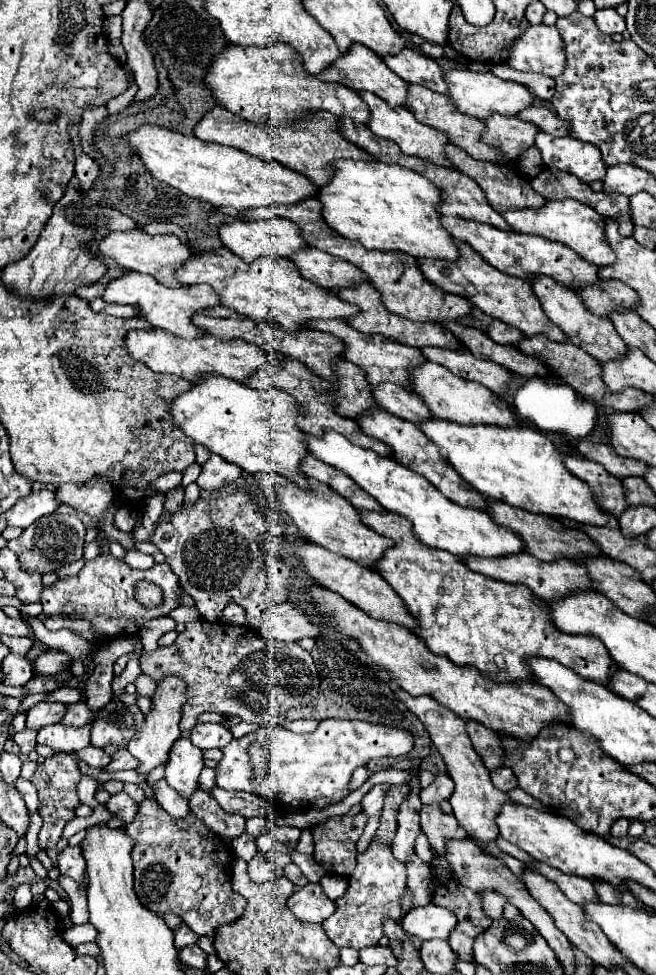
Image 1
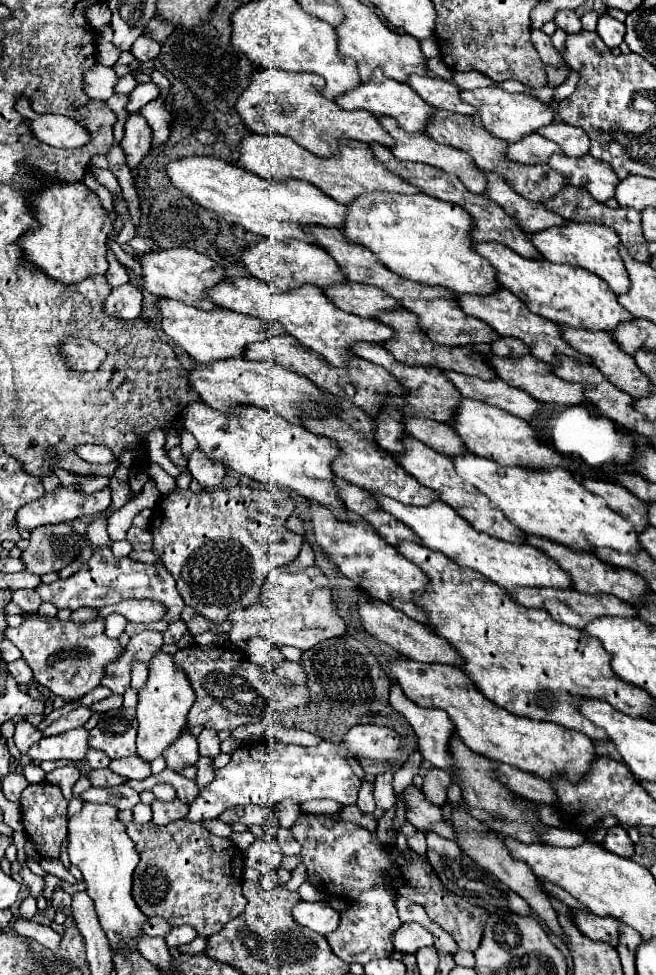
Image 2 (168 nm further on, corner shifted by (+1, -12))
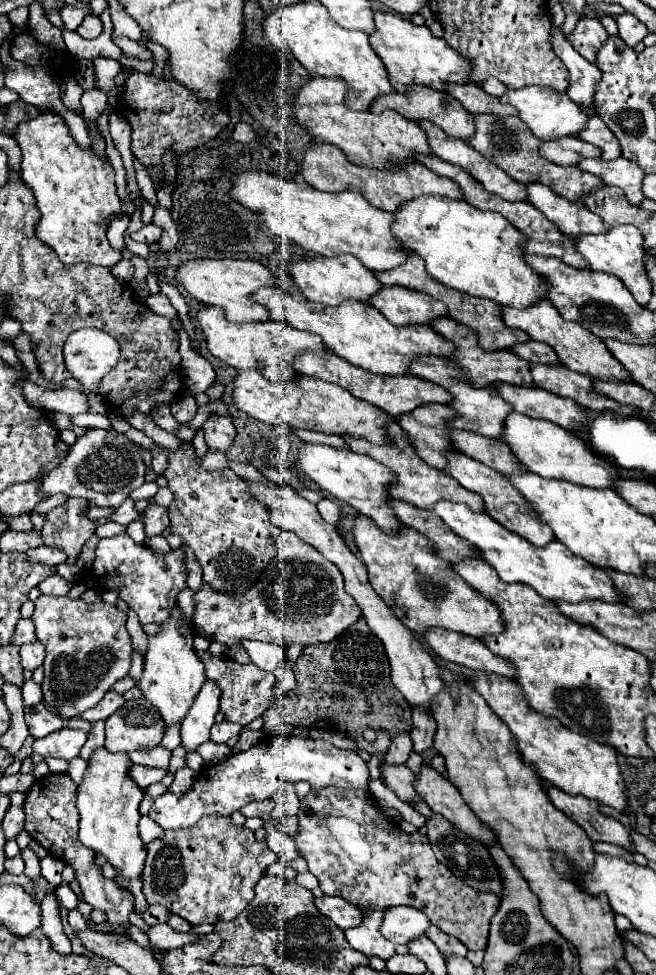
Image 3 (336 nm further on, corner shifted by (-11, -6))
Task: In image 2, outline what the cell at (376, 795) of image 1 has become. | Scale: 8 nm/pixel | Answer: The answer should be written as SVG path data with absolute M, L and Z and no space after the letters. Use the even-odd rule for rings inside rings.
M384 772L384 774L376 776L374 802L382 810L388 810L396 804L396 794L394 794L394 788L392 788L392 772Z

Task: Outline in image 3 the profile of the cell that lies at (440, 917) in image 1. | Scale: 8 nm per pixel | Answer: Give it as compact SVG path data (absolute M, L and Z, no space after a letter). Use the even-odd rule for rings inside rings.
M392 906L384 910L380 934L394 944L408 944L410 940L422 936L428 926L430 922L424 912L412 906Z

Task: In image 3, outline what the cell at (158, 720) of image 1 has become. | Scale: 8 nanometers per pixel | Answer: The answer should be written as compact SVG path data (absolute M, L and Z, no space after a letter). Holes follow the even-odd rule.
M176 606L176 612L172 612L172 616L164 624L160 624L160 632L156 636L148 636L148 650L144 654L140 690L144 692L144 698L148 698L160 710L166 726L182 722L206 680L204 664L198 660L192 642L194 630L186 626L184 612L180 610L180 606Z

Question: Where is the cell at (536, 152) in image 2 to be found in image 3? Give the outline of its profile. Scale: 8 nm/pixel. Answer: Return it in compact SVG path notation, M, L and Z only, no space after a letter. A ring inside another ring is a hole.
M558 138L558 140L542 142L540 154L554 164L572 166L572 164L578 164L580 160L584 160L584 158L598 158L600 148L588 144L580 138Z

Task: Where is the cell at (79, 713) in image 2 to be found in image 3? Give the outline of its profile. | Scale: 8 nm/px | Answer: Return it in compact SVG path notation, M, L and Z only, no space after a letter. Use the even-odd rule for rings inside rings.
M110 690L110 692L106 692L106 696L100 700L100 704L98 706L94 706L94 708L90 708L90 710L86 710L84 714L82 714L82 718L86 718L88 722L96 722L96 720L106 720L108 716L112 716L118 708L122 708L124 706L124 698L122 698L122 694L118 694L118 692L114 692L114 690Z

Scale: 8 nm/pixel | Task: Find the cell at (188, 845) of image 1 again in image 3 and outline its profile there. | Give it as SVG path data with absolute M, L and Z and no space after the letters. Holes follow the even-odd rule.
M204 816L204 820L200 820L200 824L194 824L192 828L166 830L164 836L158 838L158 840L154 840L154 842L150 842L150 844L146 846L146 850L148 850L148 856L146 856L146 864L144 864L144 872L142 872L142 882L144 882L142 892L144 892L146 900L148 900L148 904L166 906L172 914L182 916L186 922L190 922L190 924L194 924L194 926L196 926L196 924L216 924L216 922L220 922L220 920L234 920L234 918L250 904L250 900L254 898L254 886L256 886L256 882L264 876L266 868L276 860L276 854L268 848L266 842L256 840L252 830L248 830L248 828L244 828L244 826L234 826L232 820L230 820L230 816Z

